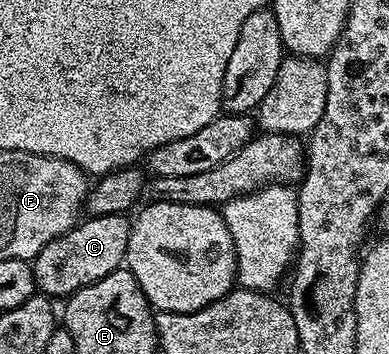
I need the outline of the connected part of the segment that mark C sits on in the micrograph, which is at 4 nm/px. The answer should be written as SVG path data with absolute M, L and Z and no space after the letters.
M93 215L50 241L31 260L36 286L49 297L67 297L94 281L102 281L106 273L121 270L128 254L132 219L123 215Z

